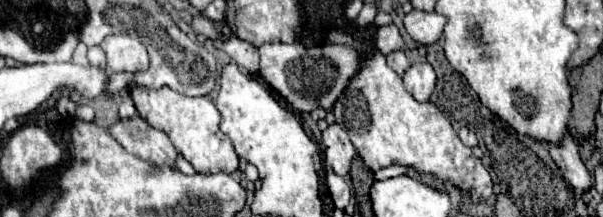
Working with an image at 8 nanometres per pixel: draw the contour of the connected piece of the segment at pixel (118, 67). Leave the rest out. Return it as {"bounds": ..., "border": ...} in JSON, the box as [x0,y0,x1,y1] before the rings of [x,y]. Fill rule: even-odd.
{"bounds":[101,35,149,73],"border":[[[109,35],[103,39],[101,49],[107,55],[107,67],[113,73],[137,73],[149,67],[149,55],[145,45],[131,35]]]}

